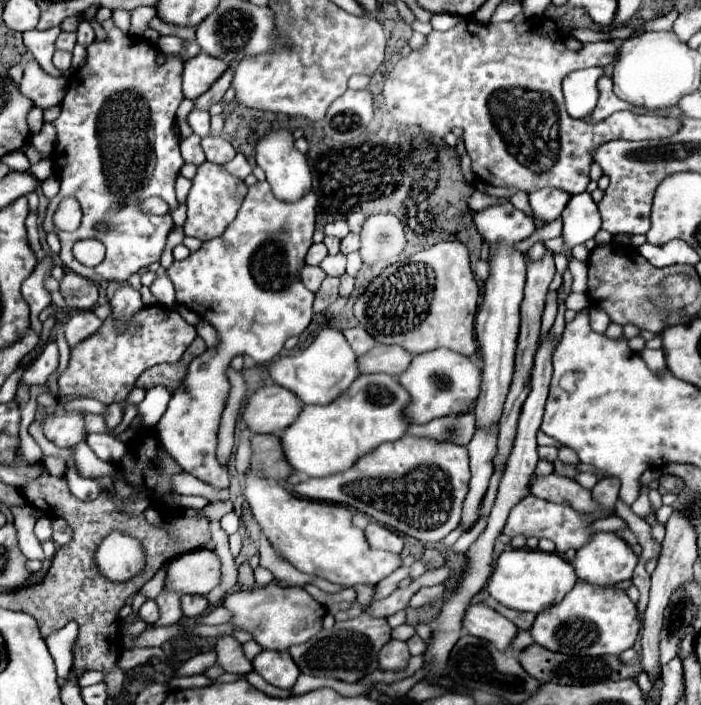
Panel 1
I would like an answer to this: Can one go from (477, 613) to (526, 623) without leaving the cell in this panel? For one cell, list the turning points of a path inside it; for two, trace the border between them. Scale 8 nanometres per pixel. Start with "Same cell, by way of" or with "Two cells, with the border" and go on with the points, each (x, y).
Two cells, with the border (484, 600), (498, 614), (502, 614), (502, 616), (511, 620), (519, 630)

